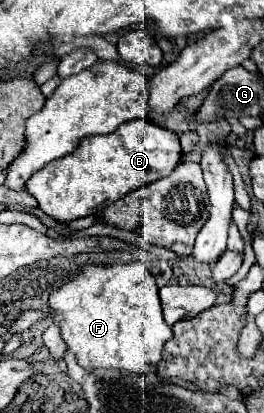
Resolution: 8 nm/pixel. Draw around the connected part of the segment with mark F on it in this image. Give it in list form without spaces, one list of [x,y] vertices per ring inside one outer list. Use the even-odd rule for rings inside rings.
[[[88,264],[72,282],[50,294],[48,306],[56,312],[62,338],[82,368],[157,374],[160,354],[164,342],[172,338],[172,328],[162,318],[156,280],[142,264]]]

